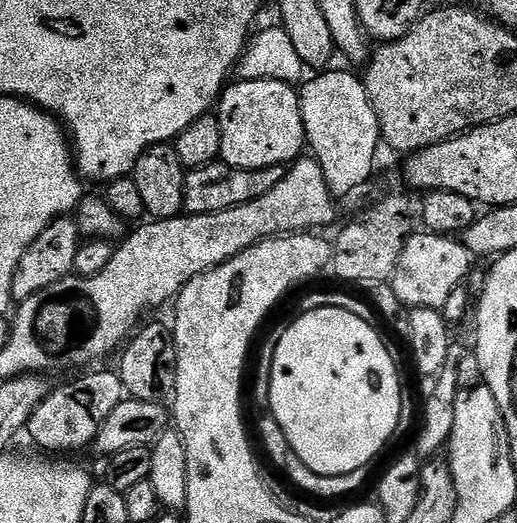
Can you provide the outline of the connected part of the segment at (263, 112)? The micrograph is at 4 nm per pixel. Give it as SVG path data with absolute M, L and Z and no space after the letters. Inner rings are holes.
M269 79L229 82L218 100L218 118L222 129L220 159L232 167L251 171L284 167L301 158L305 150L300 97L291 83Z

